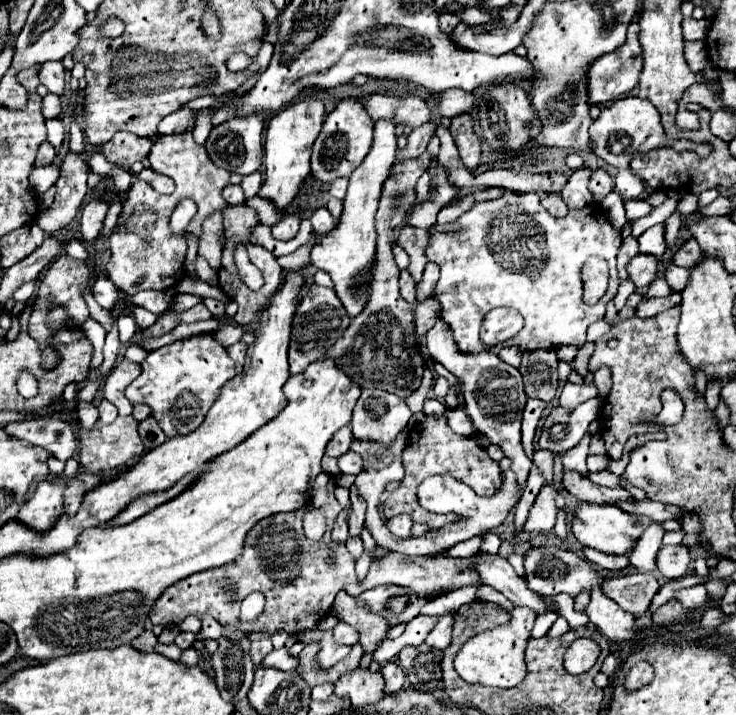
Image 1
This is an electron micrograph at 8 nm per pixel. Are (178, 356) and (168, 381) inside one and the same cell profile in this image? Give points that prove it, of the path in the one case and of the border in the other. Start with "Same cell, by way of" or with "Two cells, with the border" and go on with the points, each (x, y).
Same cell, by way of (172, 359)

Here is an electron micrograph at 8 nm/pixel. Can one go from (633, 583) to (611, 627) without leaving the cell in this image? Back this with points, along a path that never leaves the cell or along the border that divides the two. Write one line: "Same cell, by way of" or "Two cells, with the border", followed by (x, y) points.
Two cells, with the border (601, 588), (607, 598), (616, 602), (623, 610), (634, 614), (636, 618)

